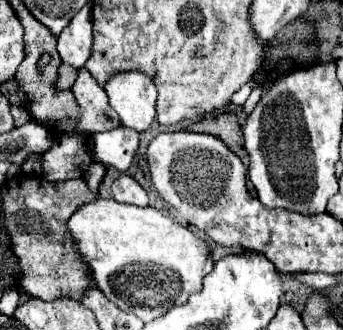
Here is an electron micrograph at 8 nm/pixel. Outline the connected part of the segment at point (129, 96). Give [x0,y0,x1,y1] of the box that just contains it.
[104,72,156,132]

